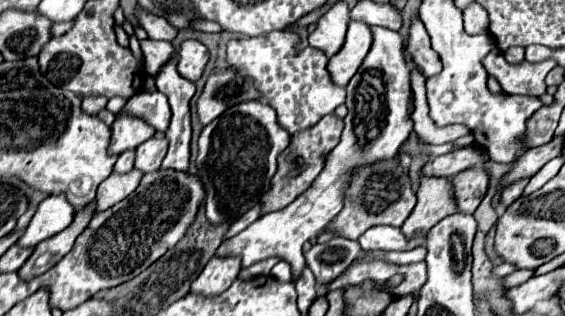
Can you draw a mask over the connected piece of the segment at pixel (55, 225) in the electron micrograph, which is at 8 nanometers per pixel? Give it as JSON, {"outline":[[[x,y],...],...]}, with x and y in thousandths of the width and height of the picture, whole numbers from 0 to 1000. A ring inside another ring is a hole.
{"outline":[[[87,617],[69,642],[65,674],[58,680],[55,706],[48,712],[30,775],[62,782],[76,756],[87,756],[90,744],[101,744],[104,731],[122,718],[129,687],[133,687],[133,661],[112,617]]]}

